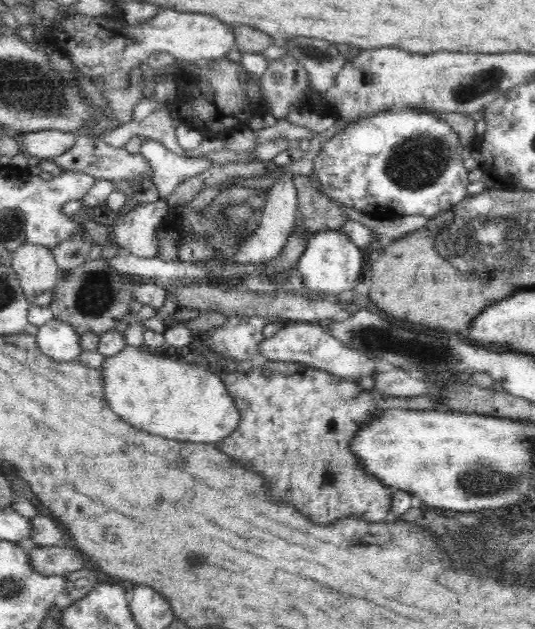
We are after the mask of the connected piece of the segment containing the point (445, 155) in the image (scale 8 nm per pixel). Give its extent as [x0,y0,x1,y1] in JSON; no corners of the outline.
[312,108,470,220]

